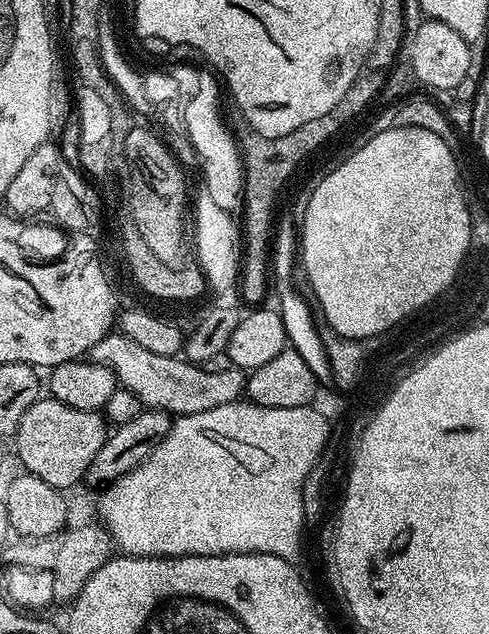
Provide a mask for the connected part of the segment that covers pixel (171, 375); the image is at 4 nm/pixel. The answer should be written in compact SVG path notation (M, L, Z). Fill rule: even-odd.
M117 330L107 333L103 338L99 338L99 342L95 342L91 359L94 364L102 364L110 368L115 374L118 385L131 390L131 394L135 394L135 398L139 398L142 406L158 408L174 417L190 416L191 414L199 414L203 410L215 410L215 406L233 404L242 399L245 393L247 376L242 369L232 368L231 370L223 370L220 374L207 374L207 370L203 370L200 364L191 364L184 358L151 354L151 350L139 346L139 342L131 342L131 338L121 335Z

